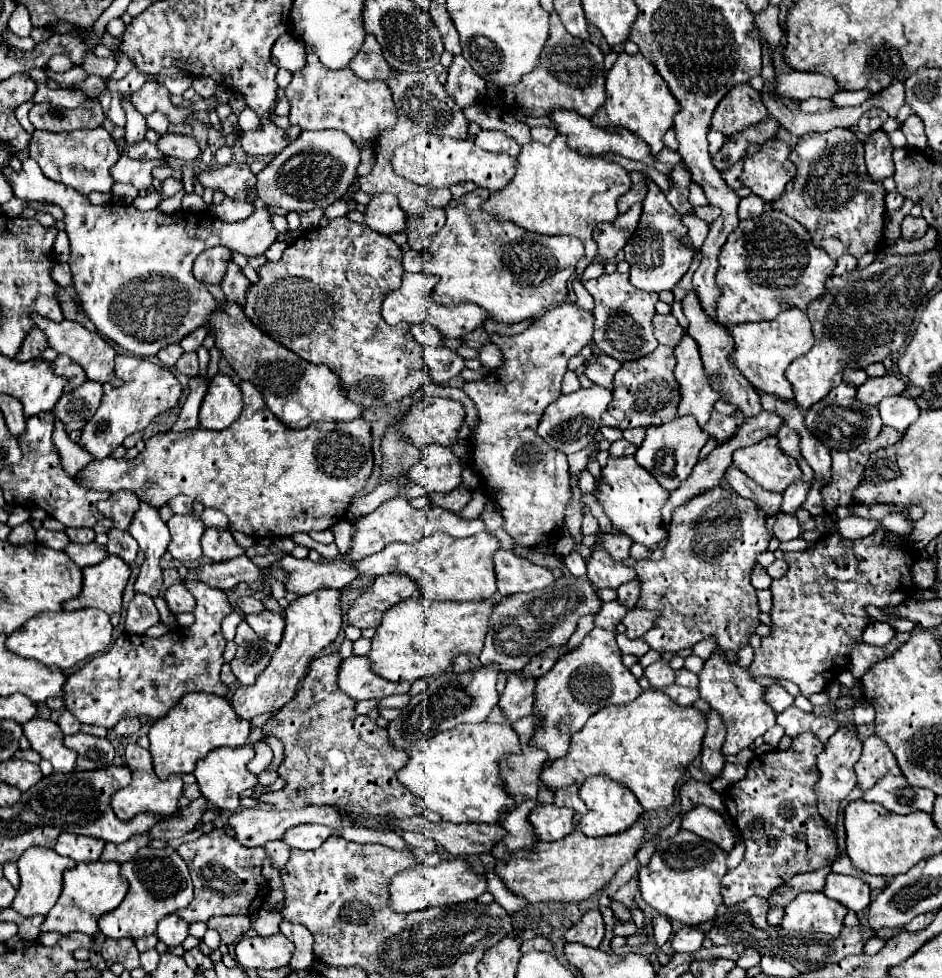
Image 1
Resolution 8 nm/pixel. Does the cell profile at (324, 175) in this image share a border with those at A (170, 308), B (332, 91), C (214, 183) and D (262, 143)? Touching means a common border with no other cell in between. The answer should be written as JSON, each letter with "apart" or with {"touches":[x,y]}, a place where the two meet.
{"A":{"touches":[261,200]},"B":{"touches":[336,129]},"C":{"touches":[255,182]},"D":{"touches":[287,145]}}

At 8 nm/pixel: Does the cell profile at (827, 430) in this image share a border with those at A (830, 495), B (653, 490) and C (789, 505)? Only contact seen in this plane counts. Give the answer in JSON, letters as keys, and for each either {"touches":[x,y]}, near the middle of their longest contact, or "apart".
{"A":{"touches":[859,444]},"B":"apart","C":"apart"}

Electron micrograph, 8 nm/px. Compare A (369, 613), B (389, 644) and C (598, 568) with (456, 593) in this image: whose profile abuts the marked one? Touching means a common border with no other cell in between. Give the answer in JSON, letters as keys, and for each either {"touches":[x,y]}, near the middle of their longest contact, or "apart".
{"A":{"touches":[403,575]},"B":{"touches":[453,602]},"C":"apart"}

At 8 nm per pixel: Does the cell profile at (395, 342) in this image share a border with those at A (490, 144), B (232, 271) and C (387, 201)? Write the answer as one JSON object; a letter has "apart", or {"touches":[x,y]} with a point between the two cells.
{"A":"apart","B":{"touches":[246,294]},"C":{"touches":[375,232]}}

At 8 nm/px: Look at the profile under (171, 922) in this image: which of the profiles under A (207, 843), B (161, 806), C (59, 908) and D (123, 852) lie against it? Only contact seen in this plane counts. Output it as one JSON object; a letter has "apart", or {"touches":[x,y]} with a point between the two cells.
{"A":{"touches":[181,918]},"B":"apart","C":"apart","D":"apart"}

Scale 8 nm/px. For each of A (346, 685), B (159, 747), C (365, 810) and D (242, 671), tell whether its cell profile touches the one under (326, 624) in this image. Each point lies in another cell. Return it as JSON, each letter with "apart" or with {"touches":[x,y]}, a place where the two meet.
{"A":"apart","B":{"touches":[237,714]},"C":{"touches":[296,689]},"D":{"touches":[263,670]}}

